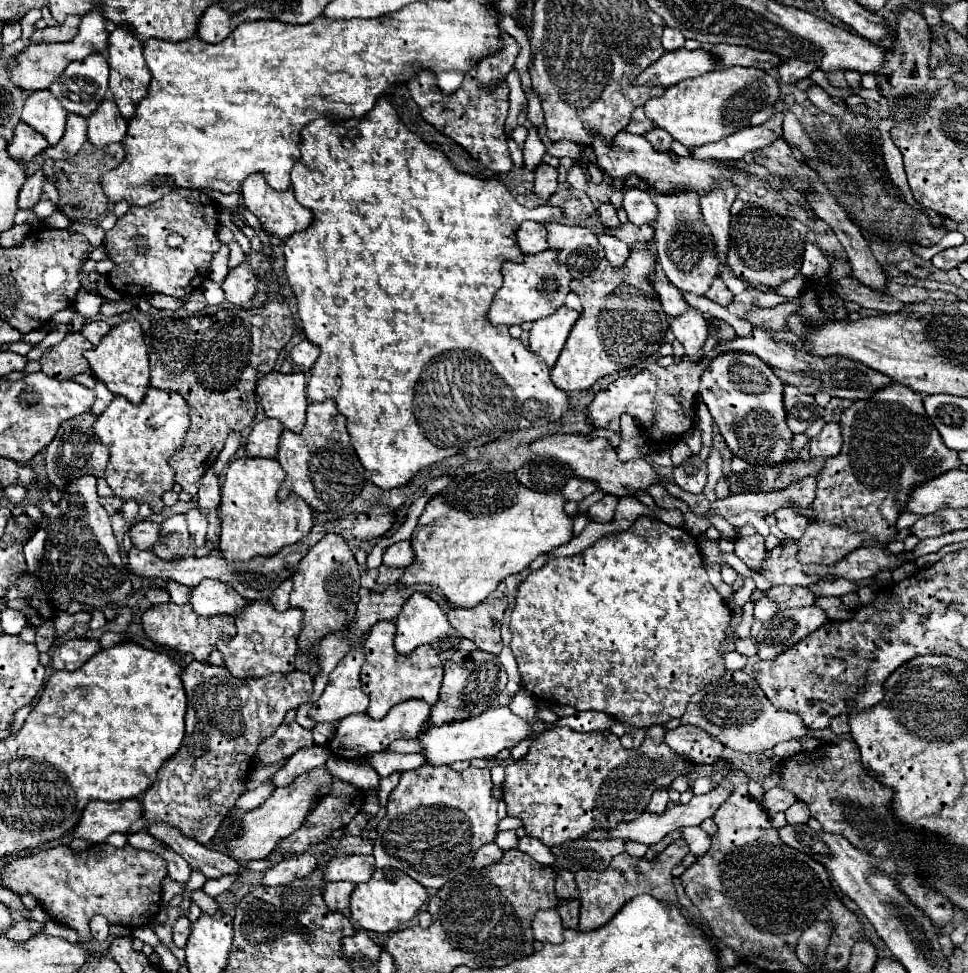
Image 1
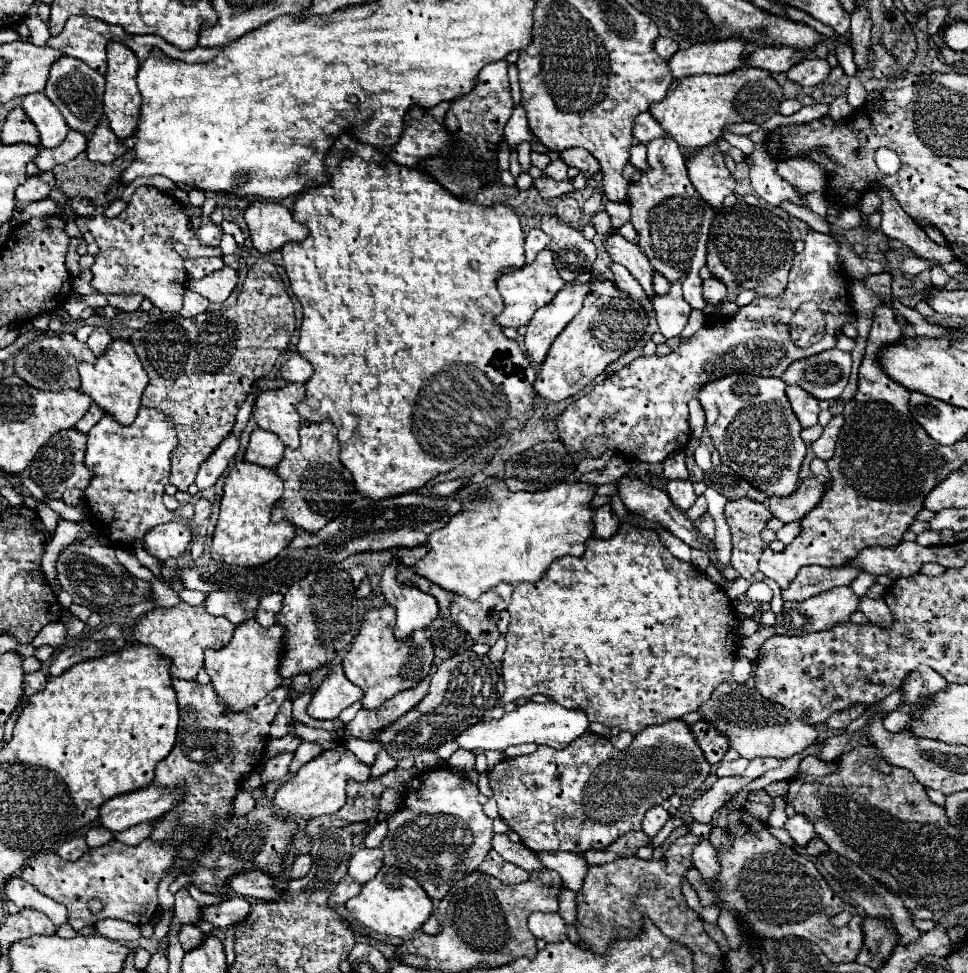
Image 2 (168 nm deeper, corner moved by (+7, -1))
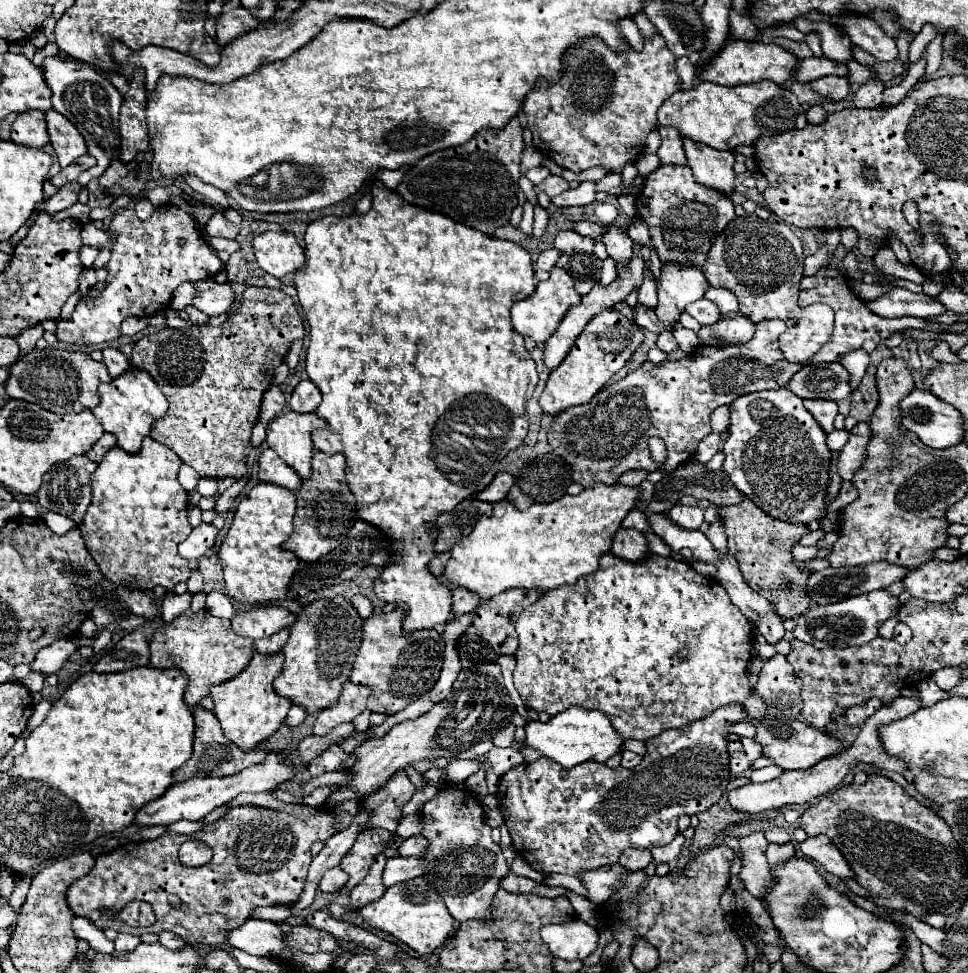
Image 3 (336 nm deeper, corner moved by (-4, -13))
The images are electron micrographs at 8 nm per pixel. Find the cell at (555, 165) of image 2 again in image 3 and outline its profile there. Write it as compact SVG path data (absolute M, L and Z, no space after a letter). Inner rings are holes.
M549 175L543 183L535 185L535 193L539 191L545 191L549 197L555 197L555 195L561 195L563 191L569 189L569 183L563 179L563 177L557 177L557 175Z

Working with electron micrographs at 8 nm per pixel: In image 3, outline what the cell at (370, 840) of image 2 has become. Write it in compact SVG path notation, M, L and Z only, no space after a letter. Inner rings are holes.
M413 835L413 837L407 837L401 841L401 845L397 847L397 853L401 857L409 857L409 855L423 855L427 847L427 839L423 839L423 835Z

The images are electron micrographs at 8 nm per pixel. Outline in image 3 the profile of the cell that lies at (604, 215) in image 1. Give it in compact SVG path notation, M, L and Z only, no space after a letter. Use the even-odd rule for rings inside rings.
M579 221L577 225L575 225L575 231L579 233L579 235L585 235L585 237L591 237L591 239L601 239L603 237L603 225L599 225L599 223L593 223L593 221Z

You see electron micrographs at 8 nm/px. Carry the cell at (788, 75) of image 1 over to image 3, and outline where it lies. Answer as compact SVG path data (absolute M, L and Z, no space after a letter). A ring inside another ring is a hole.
M821 77L811 81L811 89L821 97L829 97L831 101L843 101L849 95L851 85L847 77Z

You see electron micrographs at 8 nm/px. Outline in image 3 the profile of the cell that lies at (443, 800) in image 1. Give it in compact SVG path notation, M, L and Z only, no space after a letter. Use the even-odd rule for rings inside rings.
M453 787L441 789L435 797L435 815L427 815L423 819L421 835L429 841L429 845L421 857L423 867L425 867L423 877L441 895L451 917L457 921L485 919L489 913L489 903L491 903L495 891L499 889L499 879L503 879L503 875L509 873L509 865L503 857L501 847L491 839L491 827L485 821L485 811L483 811L481 803L477 803L477 797L473 797L473 793L463 791L463 789L453 789Z

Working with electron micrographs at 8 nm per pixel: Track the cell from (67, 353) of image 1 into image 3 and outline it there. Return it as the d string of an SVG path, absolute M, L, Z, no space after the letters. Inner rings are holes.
M35 349L19 357L19 363L11 365L7 379L7 395L41 405L53 413L79 413L93 409L99 403L97 385L109 381L111 375L101 361L93 361L87 353L69 349Z

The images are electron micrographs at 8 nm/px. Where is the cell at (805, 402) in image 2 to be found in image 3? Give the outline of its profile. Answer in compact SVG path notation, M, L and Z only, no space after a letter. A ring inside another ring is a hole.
M805 399L803 401L805 409L815 417L815 421L819 423L819 427L825 431L825 433L831 433L835 427L833 427L833 419L837 415L837 403L831 403L831 401L821 401L821 399Z

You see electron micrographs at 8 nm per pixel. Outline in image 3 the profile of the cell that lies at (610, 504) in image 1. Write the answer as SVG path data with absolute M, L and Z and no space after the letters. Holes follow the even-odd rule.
M619 527L619 531L613 535L611 553L617 557L623 557L627 561L641 561L647 551L647 541L637 529Z

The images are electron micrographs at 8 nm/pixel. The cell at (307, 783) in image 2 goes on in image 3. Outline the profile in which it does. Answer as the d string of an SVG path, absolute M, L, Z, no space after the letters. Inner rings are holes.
M485 663L481 667L471 667L471 669L463 669L457 677L457 683L453 685L453 691L447 699L439 701L433 705L431 711L423 713L421 717L417 717L415 721L407 721L401 725L395 725L385 737L381 739L367 739L363 741L355 751L355 765L341 769L347 775L347 783L345 785L337 785L337 791L343 789L351 789L363 797L373 795L375 791L379 791L387 779L397 773L399 769L403 769L409 763L415 761L435 761L439 757L455 757L463 751L467 751L469 747L473 747L479 741L487 741L493 739L495 733L503 727L507 727L511 723L511 699L507 695L507 689L503 685L503 675L501 675L501 667L497 663Z

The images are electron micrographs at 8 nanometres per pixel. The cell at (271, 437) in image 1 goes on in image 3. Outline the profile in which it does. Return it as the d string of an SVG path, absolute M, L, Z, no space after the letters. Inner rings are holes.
M265 449L259 457L259 479L265 483L275 483L285 489L295 491L301 485L301 477L275 455L275 451Z

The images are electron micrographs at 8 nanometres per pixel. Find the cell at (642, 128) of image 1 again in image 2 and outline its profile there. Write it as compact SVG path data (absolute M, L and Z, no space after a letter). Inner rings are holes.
M642 113L634 119L634 137L648 145L652 139L658 139L658 137L666 137L668 133L660 127L660 123L656 123L656 119L652 119L650 113Z

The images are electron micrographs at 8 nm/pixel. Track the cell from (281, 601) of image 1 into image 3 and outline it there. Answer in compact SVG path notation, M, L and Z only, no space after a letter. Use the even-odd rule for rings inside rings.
M281 629L281 631L277 631L275 635L271 635L271 637L267 637L267 639L255 641L255 649L257 649L259 653L273 655L273 653L281 651L281 647L283 647L285 641L287 641L287 637L289 637L289 629Z

